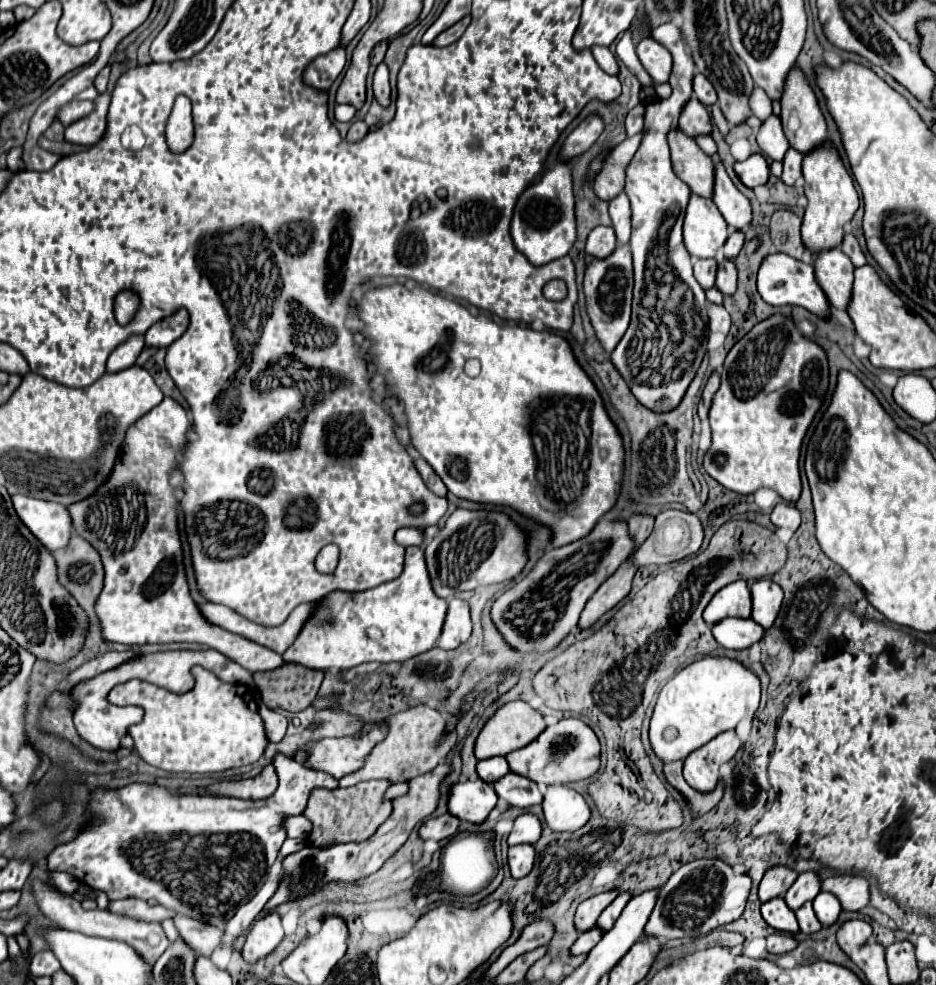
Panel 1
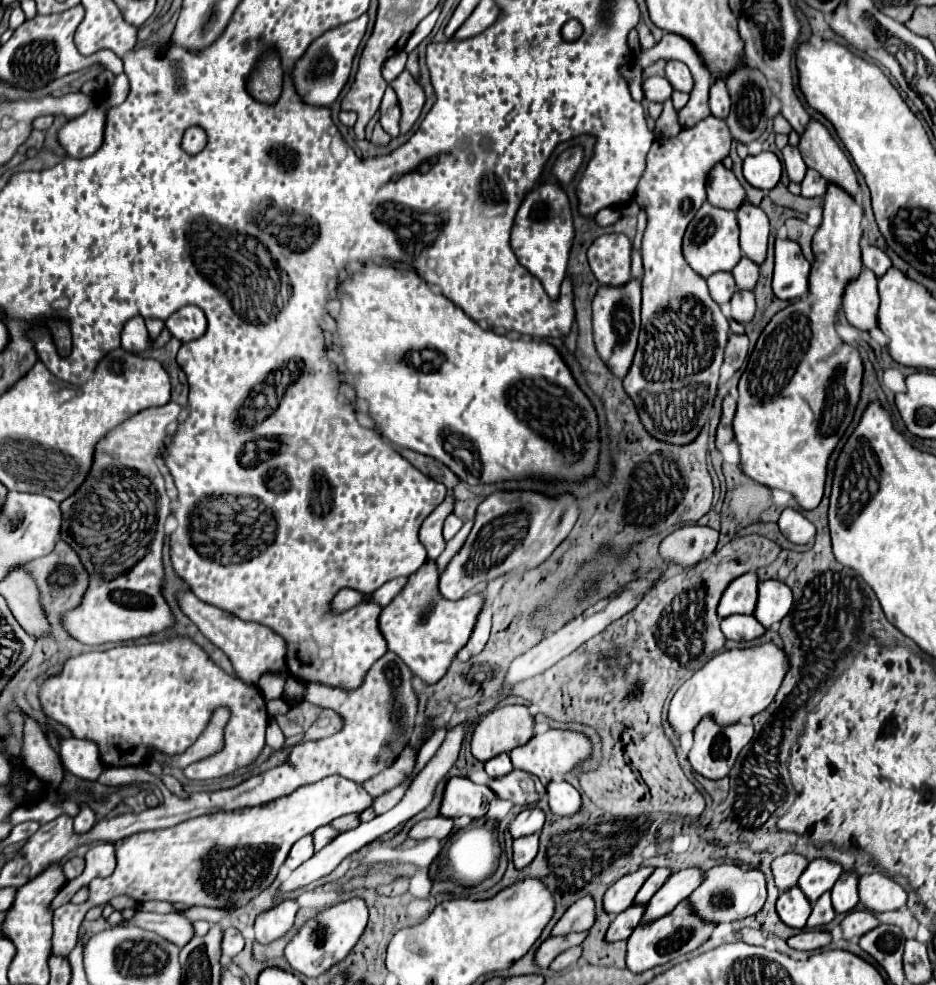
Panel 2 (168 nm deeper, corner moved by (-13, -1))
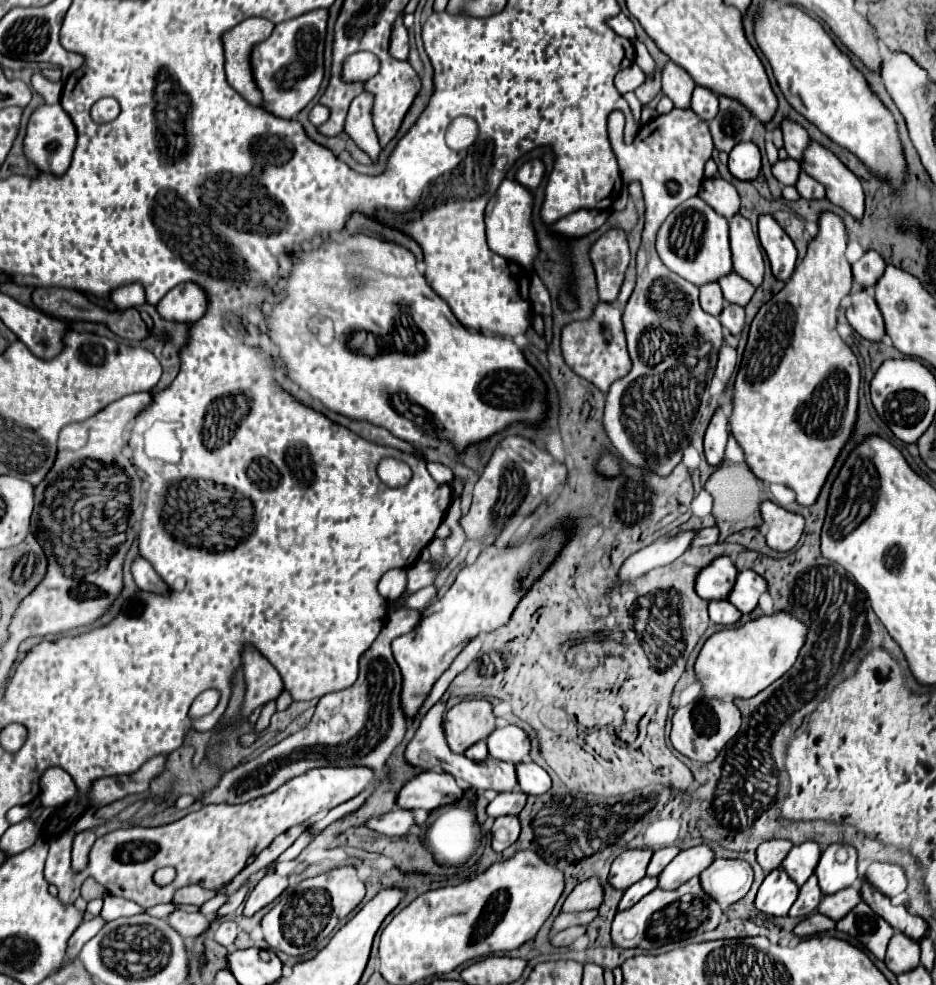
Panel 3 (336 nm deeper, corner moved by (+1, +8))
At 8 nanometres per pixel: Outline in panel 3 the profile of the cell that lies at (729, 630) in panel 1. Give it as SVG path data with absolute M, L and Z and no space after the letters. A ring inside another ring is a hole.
M719 599L719 601L709 601L709 617L713 623L719 625L735 625L741 613L727 599Z

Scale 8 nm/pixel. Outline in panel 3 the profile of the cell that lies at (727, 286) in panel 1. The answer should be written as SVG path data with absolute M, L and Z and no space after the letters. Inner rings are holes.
M725 305L719 321L731 335L741 335L743 325L745 325L745 311L743 311L743 307L729 307L729 305Z

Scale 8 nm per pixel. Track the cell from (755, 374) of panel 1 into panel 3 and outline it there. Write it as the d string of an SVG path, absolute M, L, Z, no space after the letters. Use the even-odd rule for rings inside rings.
M823 213L821 219L819 219L819 235L809 243L809 249L807 249L807 255L805 259L795 267L795 273L791 275L791 279L787 281L787 285L771 299L767 301L757 317L753 319L751 323L751 331L749 331L749 341L747 341L747 347L745 347L745 353L743 353L743 361L739 365L739 371L737 371L737 379L735 379L735 397L733 397L733 415L731 415L731 431L733 431L733 437L739 441L739 445L743 447L745 451L745 461L749 465L749 469L761 479L761 481L767 481L767 483L781 483L781 485L787 485L789 489L793 489L797 493L797 503L799 505L813 505L821 493L821 487L825 485L827 477L829 477L829 471L833 469L841 449L847 445L853 429L855 429L855 423L857 423L857 407L859 407L859 397L857 397L857 391L859 391L859 363L857 363L857 357L853 355L853 351L845 345L845 341L839 337L835 325L837 325L837 311L839 311L839 305L843 301L845 295L849 295L851 291L851 283L853 283L853 275L851 275L851 265L847 263L845 259L845 247L847 247L847 235L845 235L845 225L843 221L833 215L833 213Z

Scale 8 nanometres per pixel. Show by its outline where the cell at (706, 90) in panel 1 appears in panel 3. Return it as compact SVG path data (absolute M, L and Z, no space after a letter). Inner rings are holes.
M695 87L693 91L693 99L691 99L691 109L703 119L703 121L711 121L717 111L719 111L719 101L717 95L713 95L709 89L705 87Z

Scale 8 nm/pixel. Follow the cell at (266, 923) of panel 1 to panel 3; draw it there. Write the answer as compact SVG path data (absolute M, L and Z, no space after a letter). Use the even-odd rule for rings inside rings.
M267 873L249 893L247 901L245 901L245 909L243 915L251 917L253 913L257 913L259 909L263 909L265 905L269 905L275 897L279 897L285 889L287 889L287 875L279 875L279 873Z

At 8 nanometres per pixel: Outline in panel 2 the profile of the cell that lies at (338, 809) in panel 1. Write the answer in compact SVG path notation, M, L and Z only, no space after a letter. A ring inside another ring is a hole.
M347 814L347 816L341 816L341 818L335 818L331 822L331 826L339 832L345 832L345 830L351 830L355 826L359 826L361 820L359 820L359 814Z

